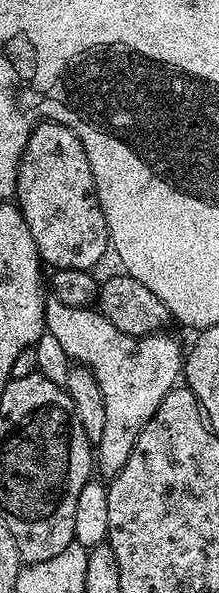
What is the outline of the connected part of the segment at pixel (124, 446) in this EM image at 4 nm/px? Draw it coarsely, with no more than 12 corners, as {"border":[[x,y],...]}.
{"border":[[46,301],[46,332],[104,398],[96,468],[112,478],[184,372],[163,334]]}

